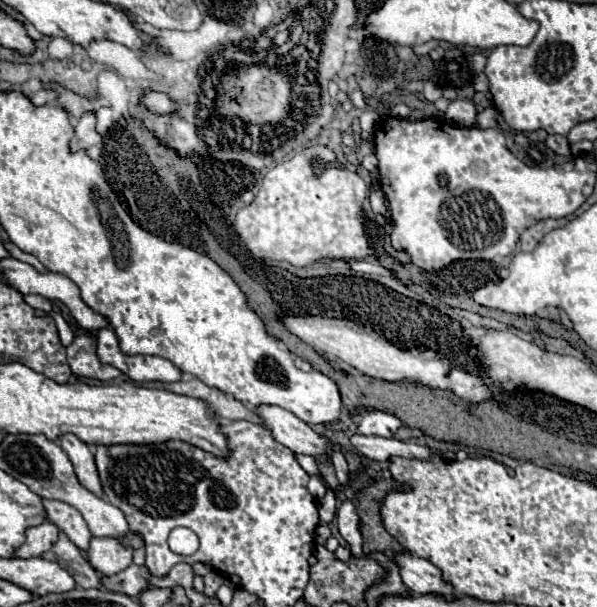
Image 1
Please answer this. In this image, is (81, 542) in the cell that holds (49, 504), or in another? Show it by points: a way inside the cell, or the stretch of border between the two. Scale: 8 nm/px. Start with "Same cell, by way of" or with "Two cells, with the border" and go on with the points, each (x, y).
Same cell, by way of (55, 516)

